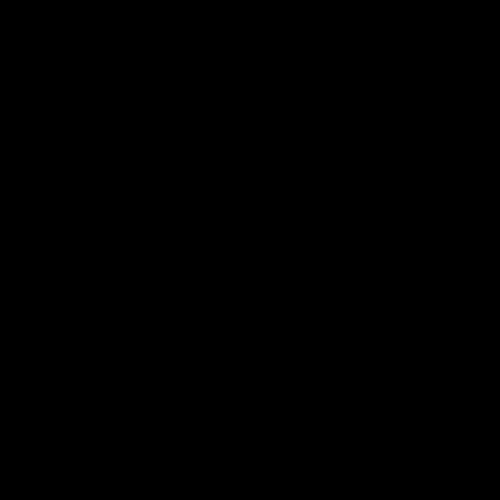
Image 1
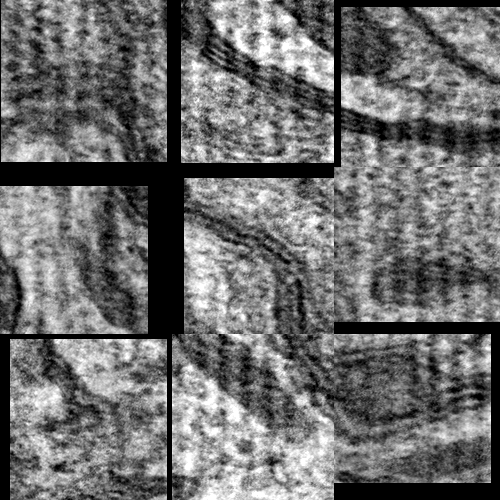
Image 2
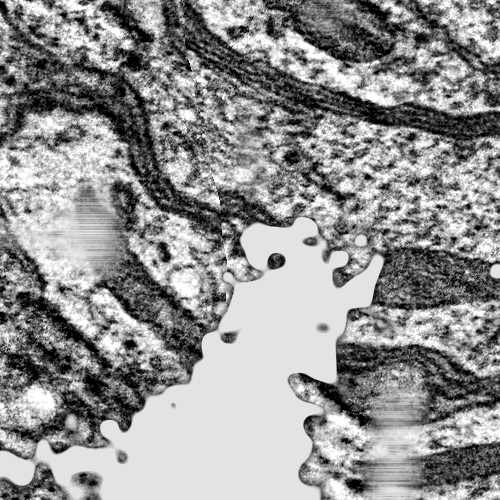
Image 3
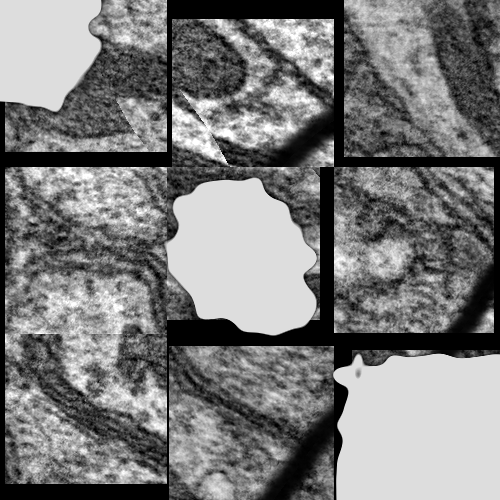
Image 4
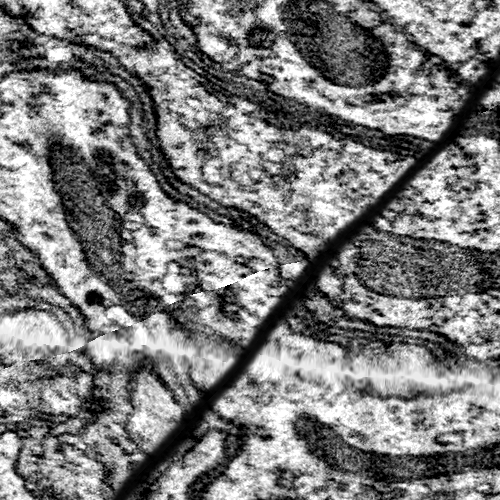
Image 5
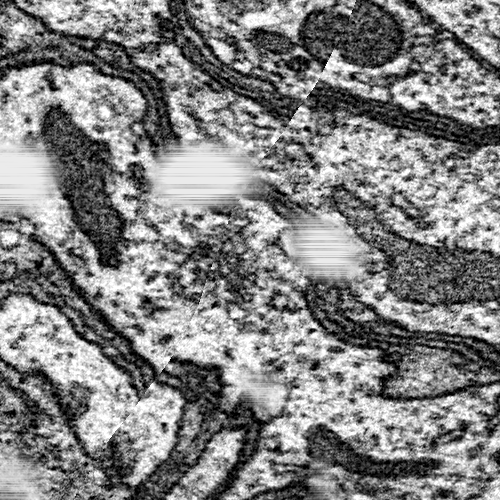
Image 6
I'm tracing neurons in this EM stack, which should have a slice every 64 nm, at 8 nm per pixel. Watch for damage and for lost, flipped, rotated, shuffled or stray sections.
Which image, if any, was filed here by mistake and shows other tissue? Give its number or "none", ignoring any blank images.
none

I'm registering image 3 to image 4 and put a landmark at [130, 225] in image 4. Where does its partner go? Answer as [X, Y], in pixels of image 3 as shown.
[110, 48]

